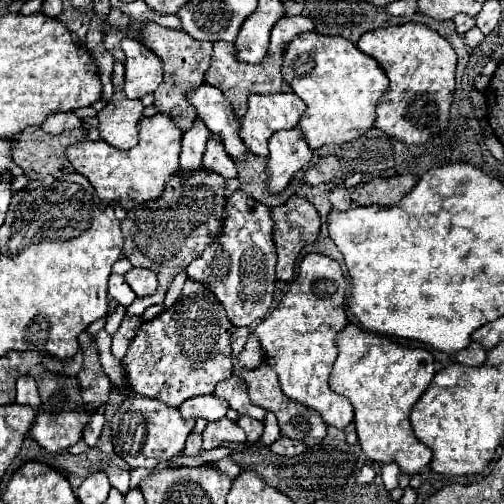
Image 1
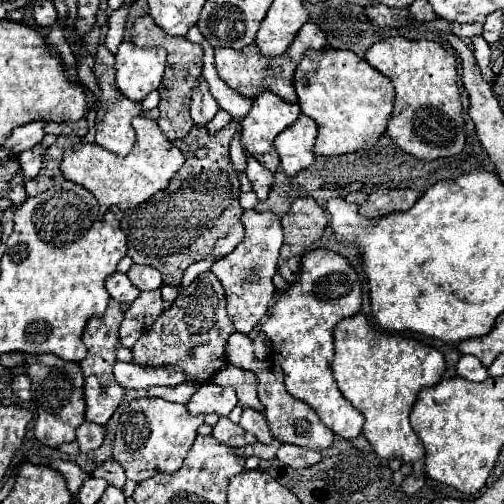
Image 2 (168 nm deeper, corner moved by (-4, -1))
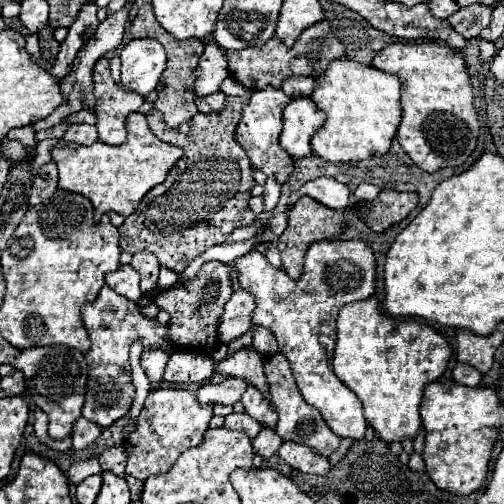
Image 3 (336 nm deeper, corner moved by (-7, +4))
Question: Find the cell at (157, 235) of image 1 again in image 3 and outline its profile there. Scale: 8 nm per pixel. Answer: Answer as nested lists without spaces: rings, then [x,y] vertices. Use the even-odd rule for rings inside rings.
[[[228,96],[224,112],[198,112],[178,128],[168,128],[158,110],[146,114],[150,130],[160,140],[182,148],[184,156],[162,184],[148,190],[136,212],[118,228],[122,236],[120,248],[124,252],[152,252],[164,268],[180,274],[206,248],[222,244],[234,228],[250,226],[256,220],[254,212],[248,208],[250,190],[254,186],[252,164],[234,138],[244,104],[248,104],[248,98]]]

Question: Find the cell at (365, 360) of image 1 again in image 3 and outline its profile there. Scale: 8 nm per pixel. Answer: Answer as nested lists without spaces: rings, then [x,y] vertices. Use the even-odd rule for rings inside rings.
[[[376,298],[346,304],[338,314],[338,340],[332,360],[334,374],[360,398],[364,406],[366,422],[378,432],[378,436],[386,444],[402,442],[404,438],[410,440],[416,438],[422,426],[420,412],[418,412],[422,402],[422,390],[428,382],[434,382],[444,374],[450,356],[452,356],[450,344],[442,334],[438,334],[428,324],[416,320],[400,320],[400,318],[384,316]]]

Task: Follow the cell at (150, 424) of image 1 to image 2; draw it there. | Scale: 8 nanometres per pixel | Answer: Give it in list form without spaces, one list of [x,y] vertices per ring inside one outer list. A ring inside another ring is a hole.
[[[159,397],[135,399],[119,417],[113,459],[123,465],[127,479],[135,483],[141,483],[157,473],[175,473],[183,465],[183,459],[187,457],[201,423],[203,415],[189,415],[185,405],[169,403]]]

